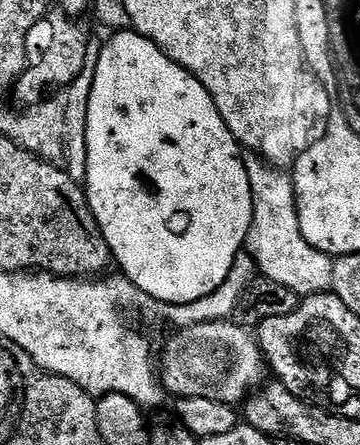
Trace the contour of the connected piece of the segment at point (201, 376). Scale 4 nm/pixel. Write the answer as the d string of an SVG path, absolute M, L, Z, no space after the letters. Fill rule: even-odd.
M227 320L198 322L177 329L175 333L164 350L164 367L161 365L158 370L158 377L169 395L176 394L177 399L202 396L206 400L236 406L265 381L264 354L251 329Z

